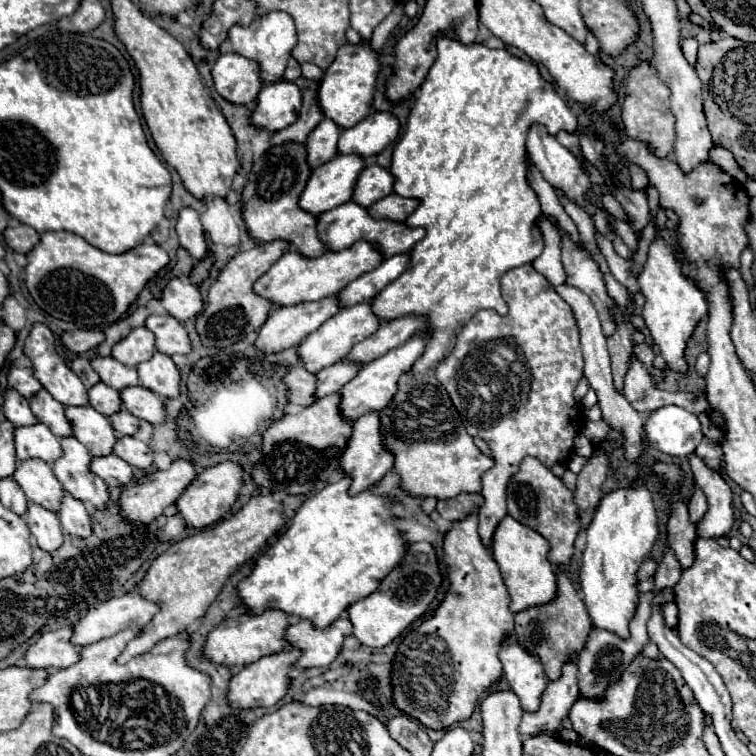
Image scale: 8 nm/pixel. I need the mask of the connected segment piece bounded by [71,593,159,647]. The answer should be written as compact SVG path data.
M125 593L123 597L109 599L99 607L89 609L85 617L77 619L77 623L73 625L71 643L77 647L85 647L123 629L141 629L151 621L157 611L159 607L155 607L155 603L143 599L141 595Z

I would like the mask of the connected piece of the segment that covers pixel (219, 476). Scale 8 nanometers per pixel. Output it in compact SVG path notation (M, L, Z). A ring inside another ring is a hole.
M223 461L223 463L215 465L215 467L203 469L195 477L195 481L183 491L183 495L177 499L175 507L177 507L177 513L183 517L187 527L195 527L195 529L211 527L219 519L223 519L223 515L237 501L239 489L241 489L241 467L231 463L231 461Z

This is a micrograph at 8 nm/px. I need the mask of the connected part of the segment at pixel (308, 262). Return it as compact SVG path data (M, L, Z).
M357 241L353 247L337 251L337 253L323 253L317 259L305 259L293 251L287 251L287 253L283 253L283 257L279 261L275 261L271 265L271 269L265 275L261 275L255 281L253 293L271 301L275 307L311 303L311 301L319 301L319 299L337 295L345 285L349 285L363 273L373 271L381 261L383 261L381 253L365 241Z

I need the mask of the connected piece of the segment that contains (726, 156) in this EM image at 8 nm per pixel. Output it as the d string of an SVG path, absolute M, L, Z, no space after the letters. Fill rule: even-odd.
M713 147L713 149L709 151L709 163L721 167L725 173L729 173L733 179L737 179L737 181L741 181L741 183L747 181L747 175L743 175L743 171L741 171L741 167L735 163L733 155L731 155L727 149L723 149L723 147Z

